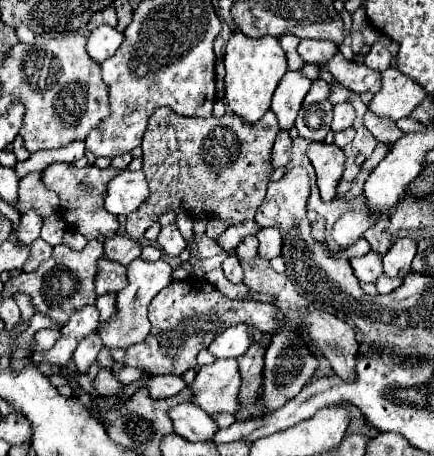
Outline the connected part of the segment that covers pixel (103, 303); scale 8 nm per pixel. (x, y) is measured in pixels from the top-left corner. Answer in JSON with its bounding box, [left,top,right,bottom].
[95,295,115,323]

